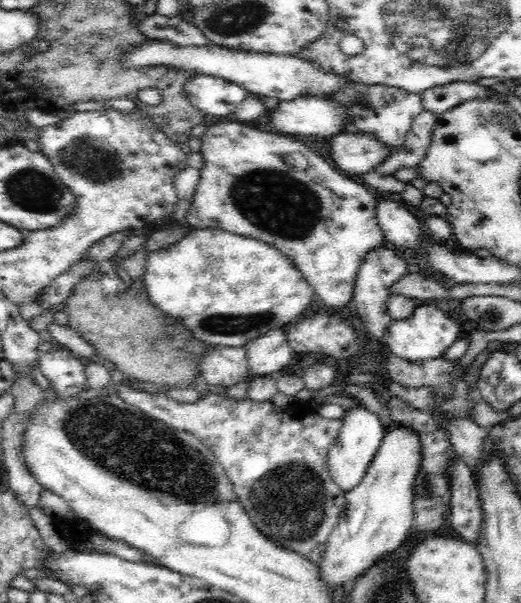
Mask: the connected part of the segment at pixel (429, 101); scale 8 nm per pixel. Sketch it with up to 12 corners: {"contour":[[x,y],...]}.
{"contour":[[449,82],[420,93],[423,109],[441,114],[493,90],[472,82]]}

